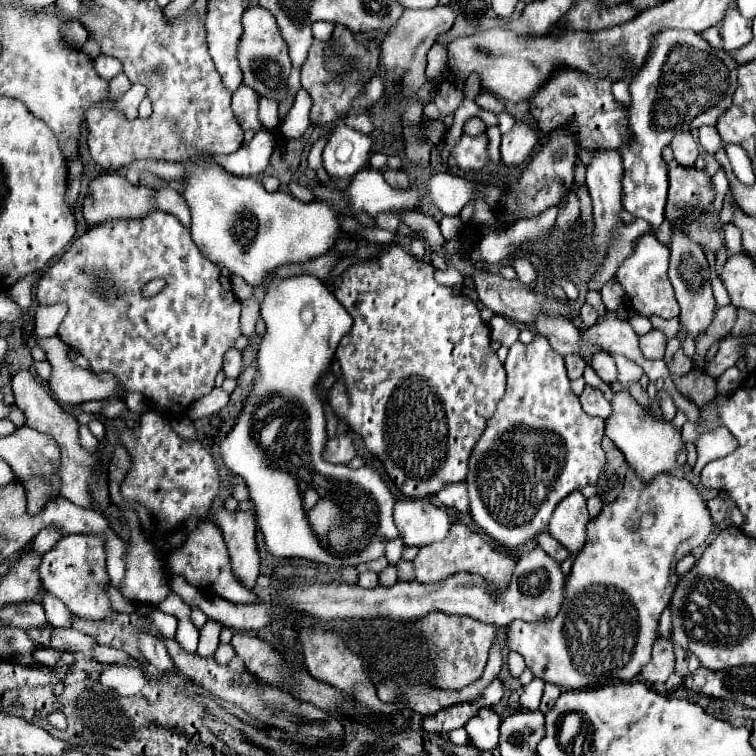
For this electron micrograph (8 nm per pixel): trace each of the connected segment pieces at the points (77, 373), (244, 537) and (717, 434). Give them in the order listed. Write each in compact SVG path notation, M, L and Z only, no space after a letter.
M57 336L41 338L41 340L37 340L37 346L45 352L45 358L53 368L49 386L59 402L77 406L77 404L91 402L91 400L109 400L121 392L121 386L117 384L117 378L113 374L95 374L93 370L83 370L83 368L75 366L67 356L67 346Z
M221 508L215 512L215 522L225 538L233 576L237 576L237 580L241 580L245 588L253 588L259 576L259 554L255 546L255 510L227 512L225 508Z
M724 426L705 432L701 434L701 438L697 440L697 464L693 467L695 475L700 476L700 472L703 466L711 460L717 460L717 458L723 458L727 456L729 452L733 452L737 448L737 440L733 438L733 435Z

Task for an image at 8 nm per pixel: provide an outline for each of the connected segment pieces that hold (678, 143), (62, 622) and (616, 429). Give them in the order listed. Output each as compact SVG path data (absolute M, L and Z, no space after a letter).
M683 132L683 134L677 134L673 140L671 140L671 148L673 148L673 156L675 160L681 164L681 166L693 166L697 156L699 156L699 148L697 148L697 142L691 134Z
M45 594L43 598L43 608L45 608L45 614L47 614L47 624L51 628L69 628L71 626L71 620L73 620L73 614L65 608L65 604L61 600L57 600L55 596L51 594Z
M617 392L613 396L611 406L613 406L613 414L605 422L605 434L619 450L623 450L629 468L637 474L637 478L643 484L649 484L659 474L671 474L679 466L677 456L683 448L679 430L669 420L653 416L651 410L643 410L627 392Z

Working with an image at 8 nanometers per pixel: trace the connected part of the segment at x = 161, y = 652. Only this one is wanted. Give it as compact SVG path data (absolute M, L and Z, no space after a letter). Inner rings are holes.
M141 632L141 636L137 636L137 642L141 644L141 656L145 658L147 664L151 664L153 668L163 670L163 672L173 670L173 662L167 654L167 648L157 636L153 636L149 632Z

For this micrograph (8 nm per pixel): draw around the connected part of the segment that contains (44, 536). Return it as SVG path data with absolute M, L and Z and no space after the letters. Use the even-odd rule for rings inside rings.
M43 528L43 530L33 538L29 550L33 550L37 556L43 556L49 548L53 548L53 544L55 544L59 538L61 538L61 534L59 534L57 530L53 530L53 528Z

